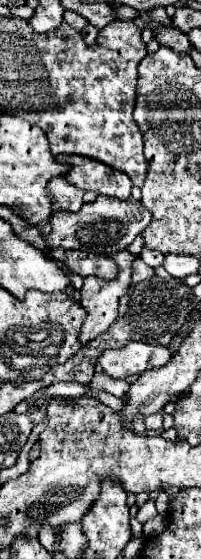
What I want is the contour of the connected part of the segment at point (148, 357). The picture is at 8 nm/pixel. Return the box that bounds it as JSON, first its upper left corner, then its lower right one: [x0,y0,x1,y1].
[98,342,172,378]

